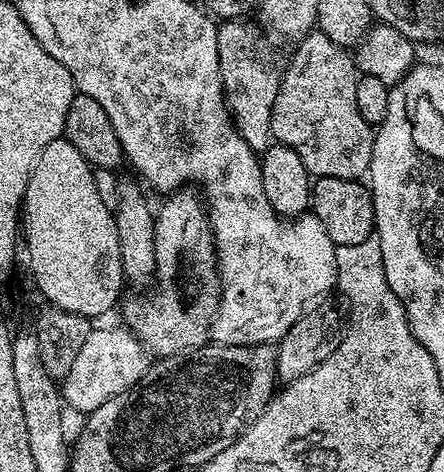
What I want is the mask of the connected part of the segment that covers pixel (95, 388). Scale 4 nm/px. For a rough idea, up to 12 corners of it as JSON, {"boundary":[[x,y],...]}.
{"boundary":[[125,327],[91,328],[61,378],[81,415],[137,385],[148,366]]}

